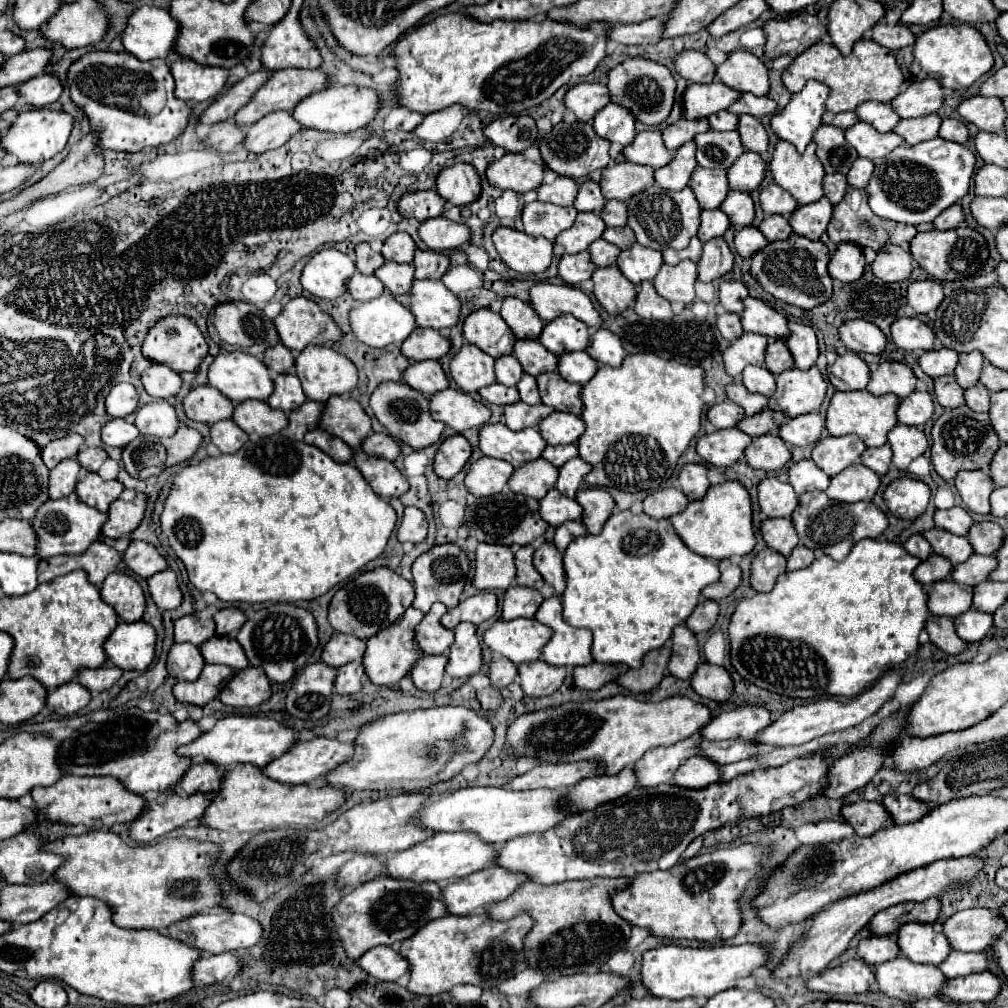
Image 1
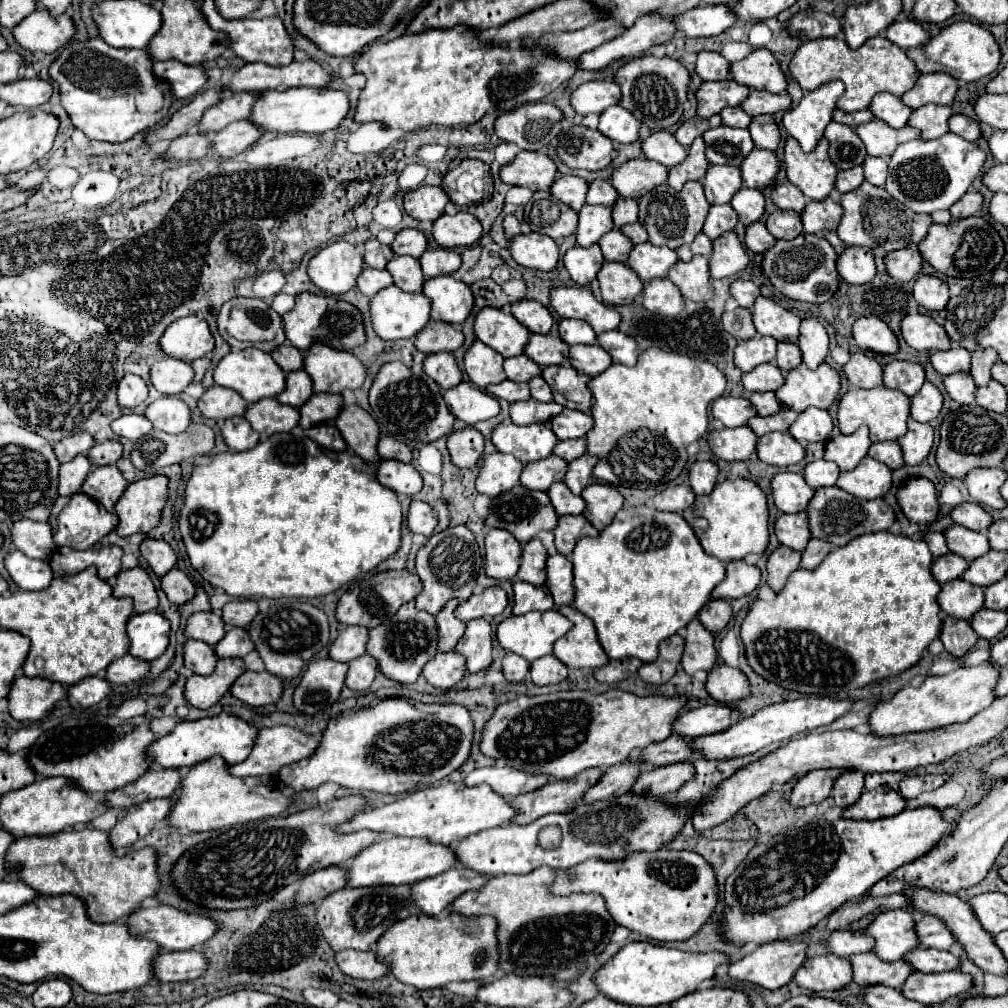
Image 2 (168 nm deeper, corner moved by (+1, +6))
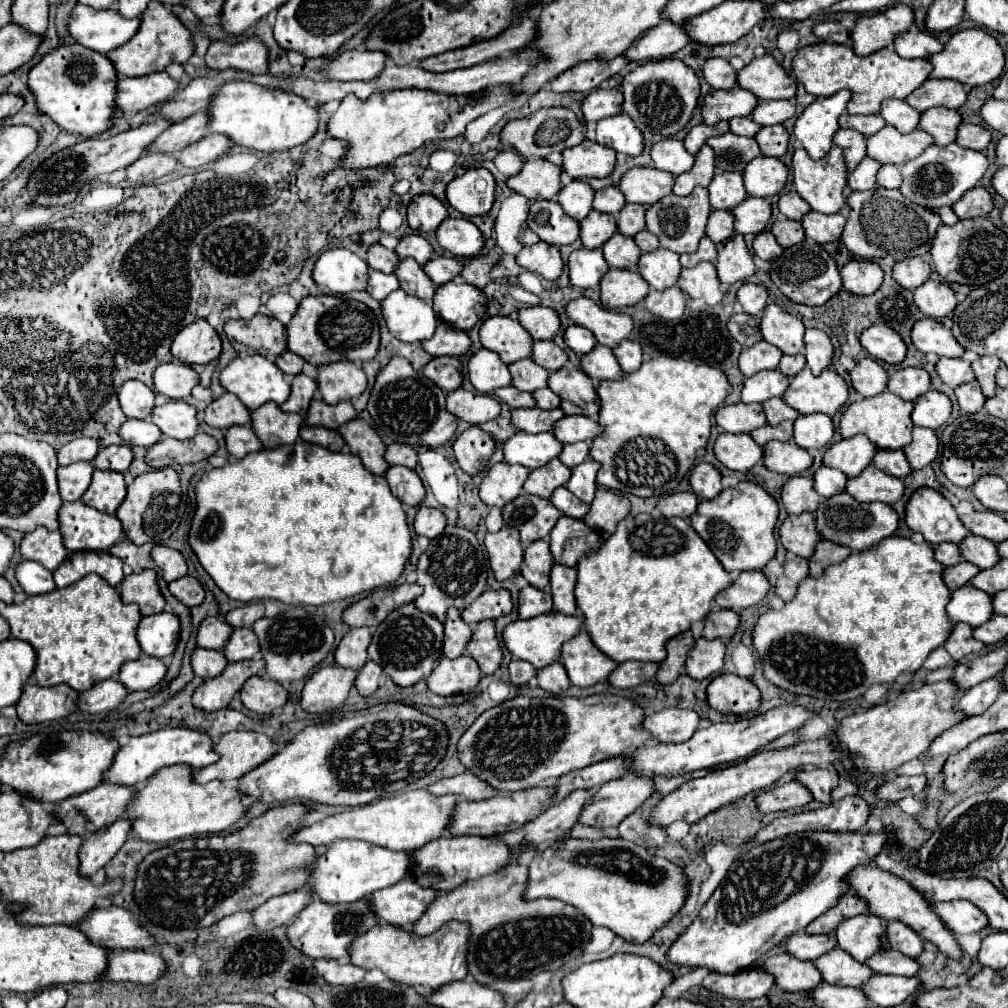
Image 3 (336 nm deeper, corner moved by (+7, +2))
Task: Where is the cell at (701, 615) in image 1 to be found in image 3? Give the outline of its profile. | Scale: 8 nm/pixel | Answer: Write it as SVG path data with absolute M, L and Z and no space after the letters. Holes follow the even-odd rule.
M712 610L710 616L704 620L704 632L702 636L708 640L720 638L720 640L730 640L732 634L736 632L740 616L734 610Z

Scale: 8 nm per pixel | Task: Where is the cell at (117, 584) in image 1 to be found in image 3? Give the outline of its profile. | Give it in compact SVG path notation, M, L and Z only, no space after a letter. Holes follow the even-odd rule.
M142 570L142 572L132 572L128 574L122 584L118 586L120 598L130 604L138 604L142 616L150 616L156 612L162 612L166 602L158 590L156 584L156 572L154 570Z

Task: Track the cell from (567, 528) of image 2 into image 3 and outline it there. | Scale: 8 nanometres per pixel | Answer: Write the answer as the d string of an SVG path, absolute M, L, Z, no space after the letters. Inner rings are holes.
M562 516L556 528L550 532L550 552L558 564L576 566L588 550L596 550L602 544L602 536L588 528L582 520Z

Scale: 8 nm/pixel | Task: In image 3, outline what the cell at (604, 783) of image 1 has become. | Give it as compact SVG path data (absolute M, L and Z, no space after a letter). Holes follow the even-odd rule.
M556 786L496 794L488 800L460 800L454 812L454 822L450 824L450 832L472 834L472 836L492 836L494 832L510 832L510 828L498 828L498 826L520 828L522 824L526 824L526 820L534 820L534 816L540 816L546 810L546 806L552 804L554 792L556 792Z

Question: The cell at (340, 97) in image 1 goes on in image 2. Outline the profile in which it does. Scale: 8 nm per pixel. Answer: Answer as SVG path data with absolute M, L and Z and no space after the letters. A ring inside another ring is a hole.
M286 88L286 90L264 90L258 92L258 100L252 106L250 122L264 132L302 132L302 134L322 134L334 130L342 118L348 114L348 94L332 88Z

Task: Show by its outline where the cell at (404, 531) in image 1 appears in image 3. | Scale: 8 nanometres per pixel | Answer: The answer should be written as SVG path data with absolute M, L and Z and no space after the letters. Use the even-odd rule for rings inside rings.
M420 506L414 518L414 530L418 536L426 536L426 538L434 538L438 536L446 526L446 518L440 510L436 508L424 508Z

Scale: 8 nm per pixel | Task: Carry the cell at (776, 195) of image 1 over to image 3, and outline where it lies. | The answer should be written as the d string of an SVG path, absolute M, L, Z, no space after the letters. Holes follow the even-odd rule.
M786 192L786 194L780 194L778 210L790 220L800 220L806 212L810 212L810 206L796 192Z

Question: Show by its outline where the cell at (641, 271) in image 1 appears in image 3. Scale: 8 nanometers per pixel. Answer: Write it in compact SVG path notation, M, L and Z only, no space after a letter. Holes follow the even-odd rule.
M662 248L658 252L644 252L638 260L638 272L652 288L670 288L678 282L680 274L678 254Z

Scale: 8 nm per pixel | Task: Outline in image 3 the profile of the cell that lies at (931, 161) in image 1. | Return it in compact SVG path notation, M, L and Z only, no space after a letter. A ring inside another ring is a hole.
M956 142L948 144L944 148L934 144L934 146L926 148L926 152L922 152L918 158L908 160L906 164L900 166L900 172L902 172L900 192L906 200L910 200L918 206L930 208L930 210L936 210L942 206L952 206L954 202L958 202L964 196L964 192L972 190L980 182L986 168L988 168L988 158L982 152L962 148Z

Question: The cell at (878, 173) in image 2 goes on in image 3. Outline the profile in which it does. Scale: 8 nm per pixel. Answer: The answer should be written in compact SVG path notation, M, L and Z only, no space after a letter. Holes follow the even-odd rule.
M886 164L886 166L882 166L878 170L878 186L882 186L882 188L898 188L900 182L902 182L902 176L898 172L898 166Z

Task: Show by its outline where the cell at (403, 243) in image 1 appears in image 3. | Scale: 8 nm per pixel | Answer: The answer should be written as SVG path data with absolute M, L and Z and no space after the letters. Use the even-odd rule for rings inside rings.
M418 234L412 236L402 236L396 250L398 258L414 258L420 266L424 266L432 258L432 246Z

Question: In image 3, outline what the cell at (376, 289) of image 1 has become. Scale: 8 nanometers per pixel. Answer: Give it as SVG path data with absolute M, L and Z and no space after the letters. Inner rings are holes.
M372 270L370 272L370 278L368 278L368 286L366 286L366 292L376 298L376 300L384 300L390 292L398 290L398 278L394 274L382 274L378 270Z

